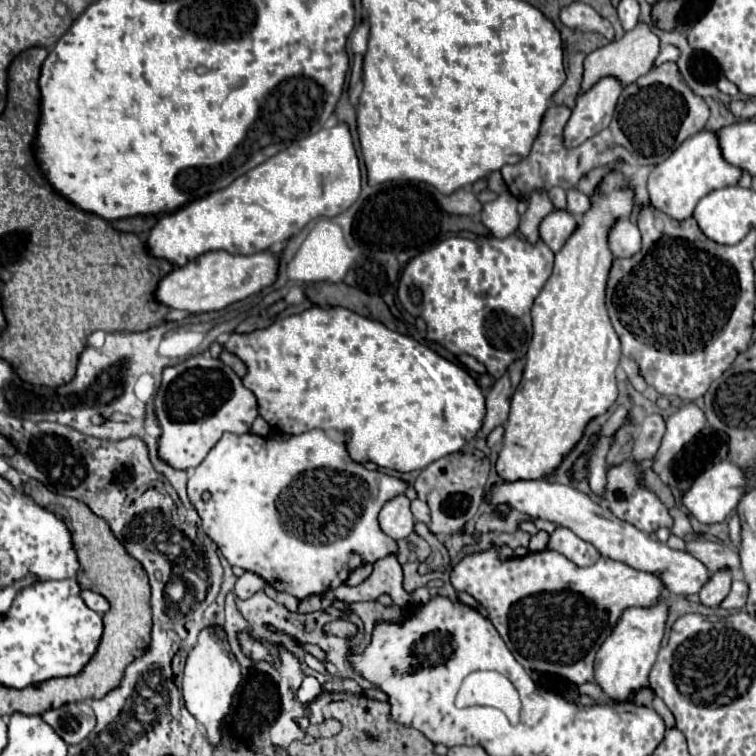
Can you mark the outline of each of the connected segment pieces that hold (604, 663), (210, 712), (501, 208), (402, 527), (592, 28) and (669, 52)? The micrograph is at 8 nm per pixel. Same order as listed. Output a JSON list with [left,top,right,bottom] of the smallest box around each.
[[594,602,666,702],[182,628,243,748],[480,192,520,238],[378,494,414,540],[560,2,614,38],[656,46,680,64]]

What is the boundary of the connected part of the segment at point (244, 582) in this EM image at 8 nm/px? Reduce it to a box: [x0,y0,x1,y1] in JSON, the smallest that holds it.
[234,572,266,600]

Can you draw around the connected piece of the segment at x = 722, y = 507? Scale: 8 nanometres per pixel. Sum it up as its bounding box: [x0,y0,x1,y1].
[682,460,746,524]

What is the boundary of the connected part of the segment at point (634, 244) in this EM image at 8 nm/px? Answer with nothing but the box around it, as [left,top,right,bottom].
[608,218,640,258]

